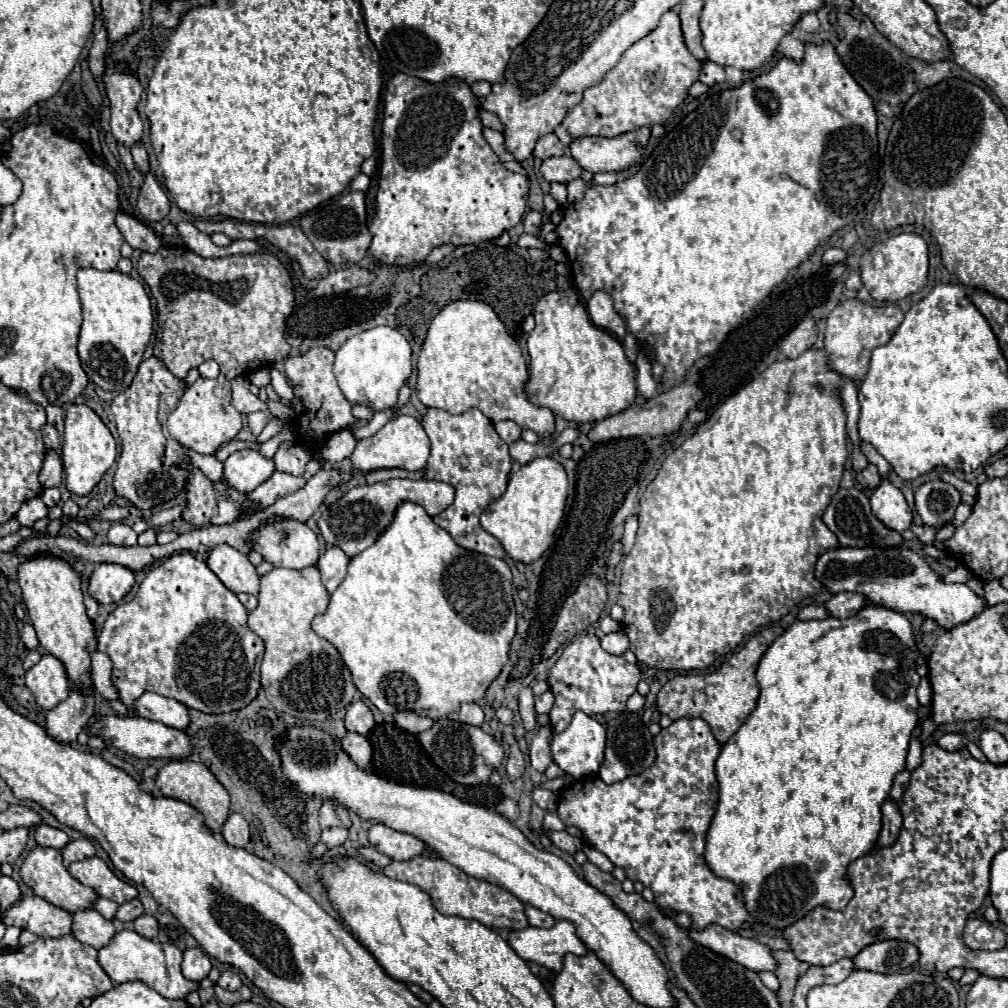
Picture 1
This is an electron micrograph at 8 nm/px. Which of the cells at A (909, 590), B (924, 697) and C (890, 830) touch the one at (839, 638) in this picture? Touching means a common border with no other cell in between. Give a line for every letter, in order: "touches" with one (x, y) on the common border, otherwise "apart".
A: touches (887, 607)
B: touches (916, 692)
C: touches (881, 815)

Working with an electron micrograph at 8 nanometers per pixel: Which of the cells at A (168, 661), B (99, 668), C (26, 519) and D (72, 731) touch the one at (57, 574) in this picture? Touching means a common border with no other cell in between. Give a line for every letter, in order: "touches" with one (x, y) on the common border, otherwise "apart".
A: touches (97, 641)
B: touches (91, 667)
C: apart
D: touches (81, 689)

